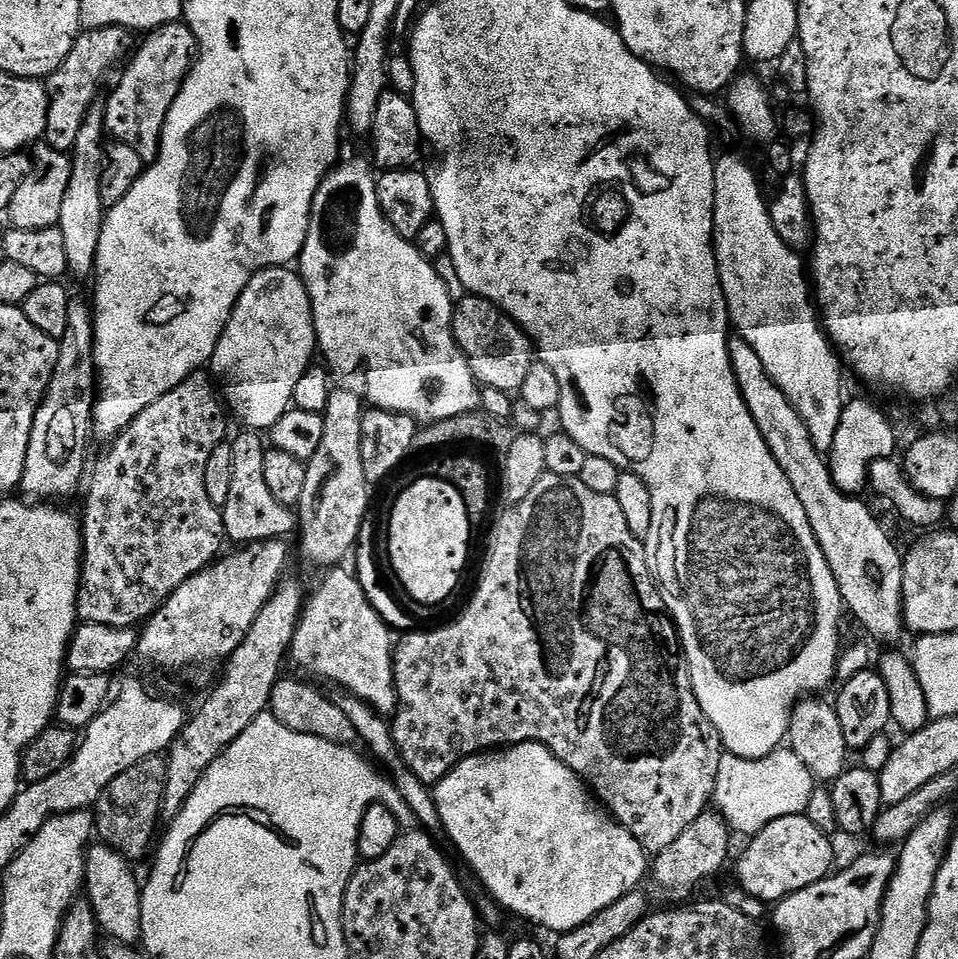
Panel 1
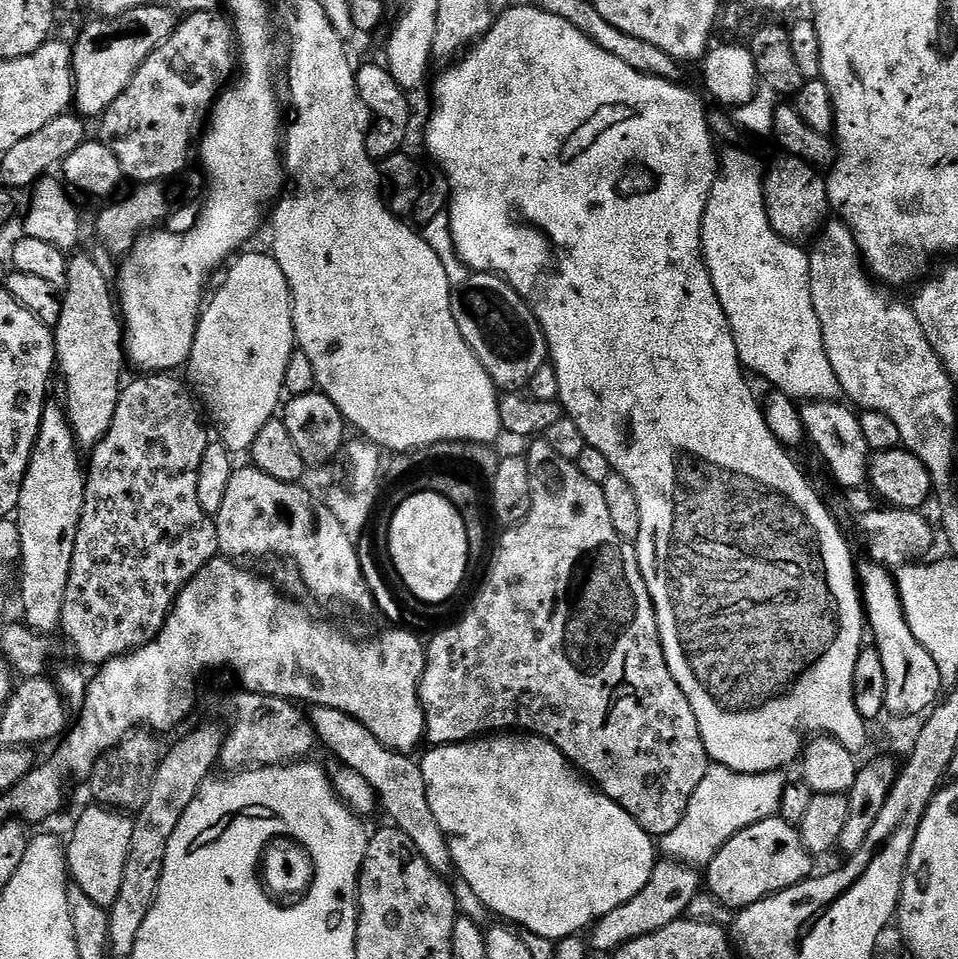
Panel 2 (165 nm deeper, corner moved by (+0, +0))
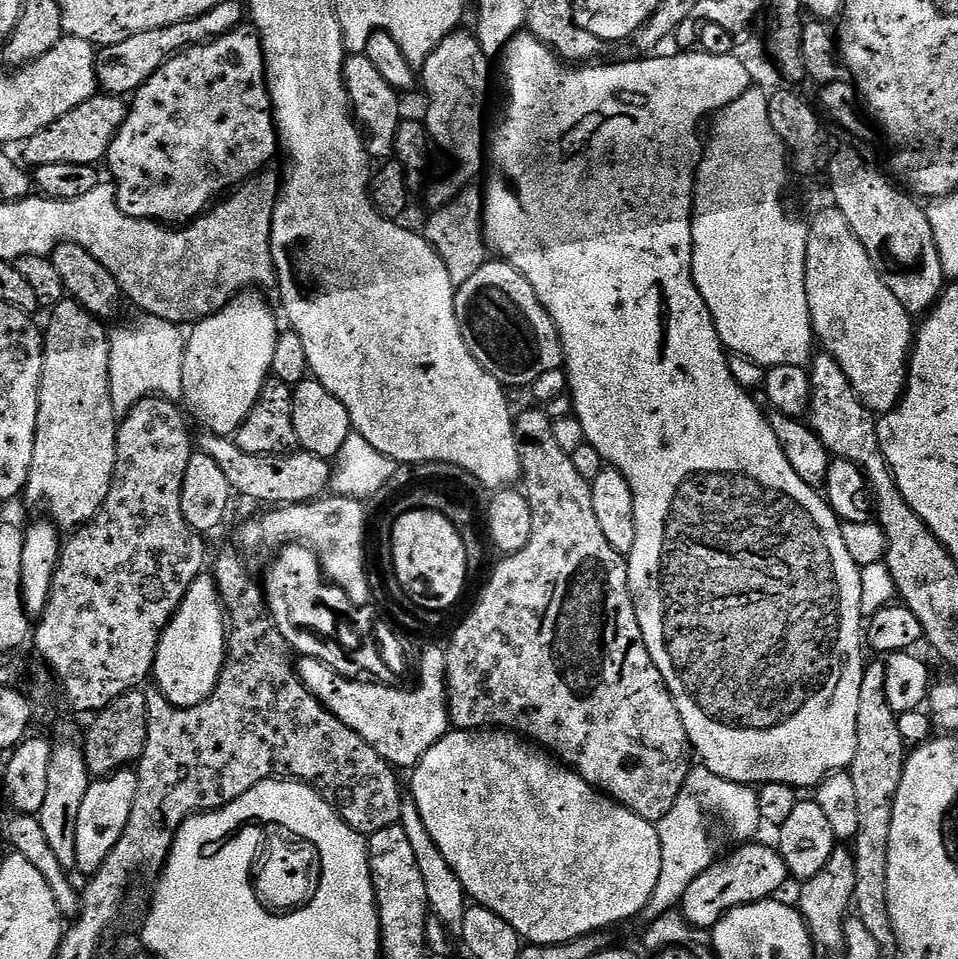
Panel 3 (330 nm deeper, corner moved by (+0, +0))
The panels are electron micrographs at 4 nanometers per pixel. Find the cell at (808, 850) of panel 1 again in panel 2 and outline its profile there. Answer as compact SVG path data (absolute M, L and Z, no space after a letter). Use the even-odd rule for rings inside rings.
M783 818L763 820L734 834L734 838L730 838L730 842L726 842L726 846L722 846L722 850L718 850L716 857L706 865L706 888L707 891L708 888L712 891L712 896L718 903L725 904L726 907L732 908L731 910L749 908L754 902L764 900L776 892L781 892L809 879L814 872L812 863L814 863L814 857L811 852L806 850L795 823Z

